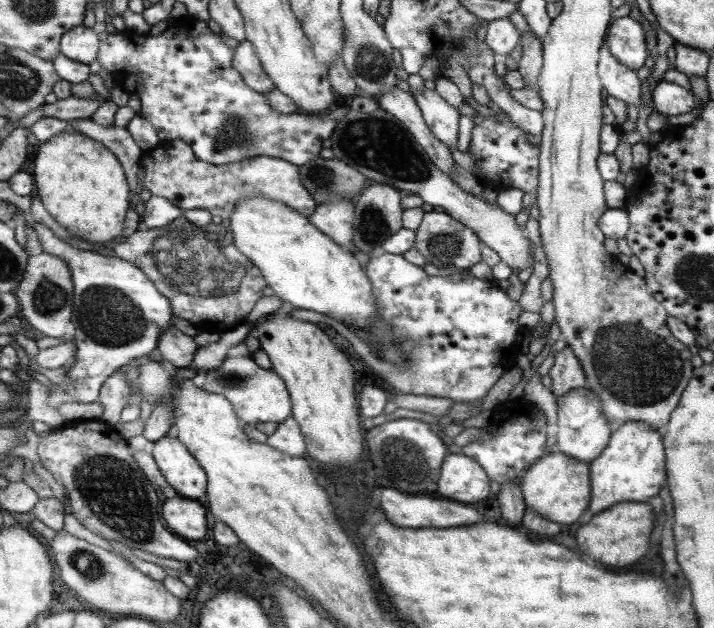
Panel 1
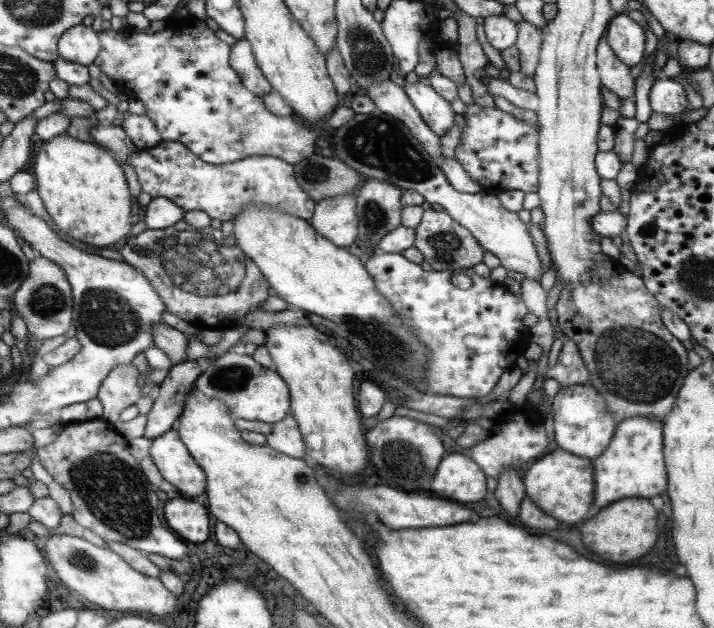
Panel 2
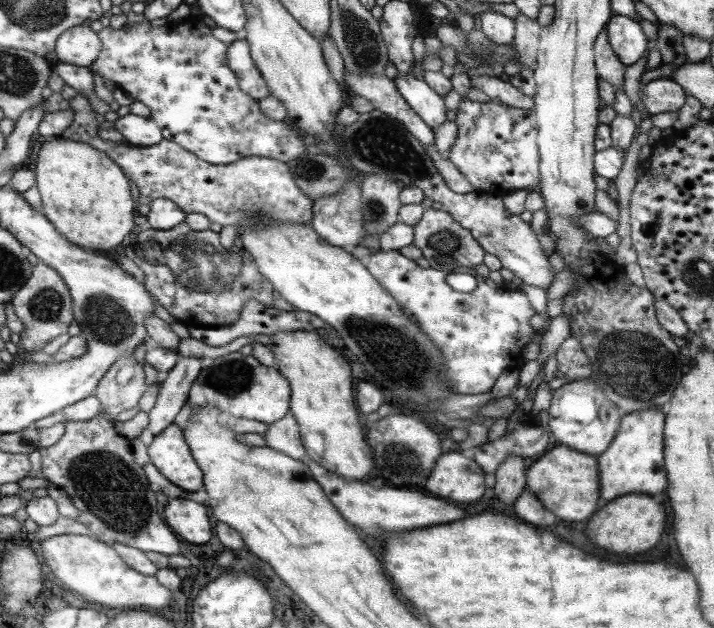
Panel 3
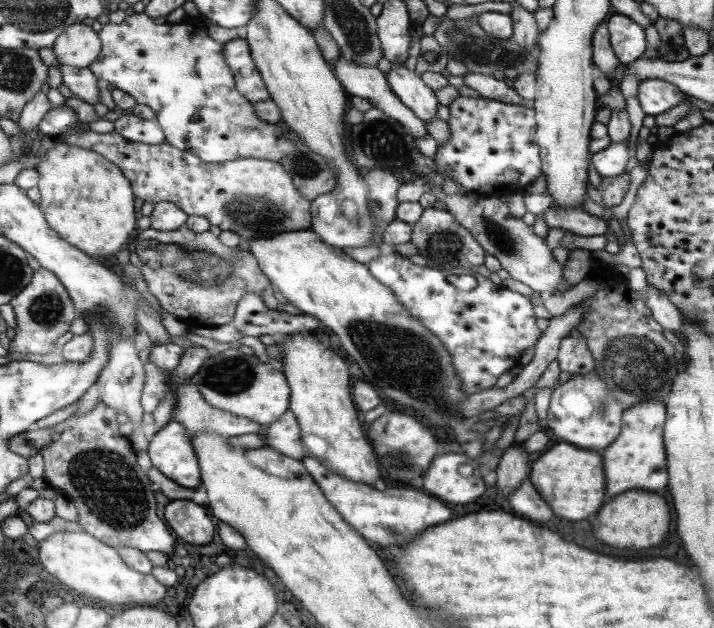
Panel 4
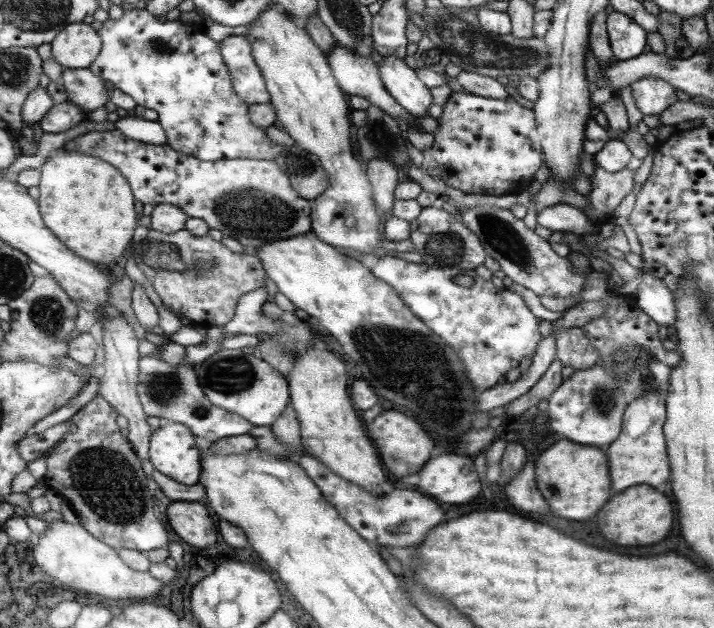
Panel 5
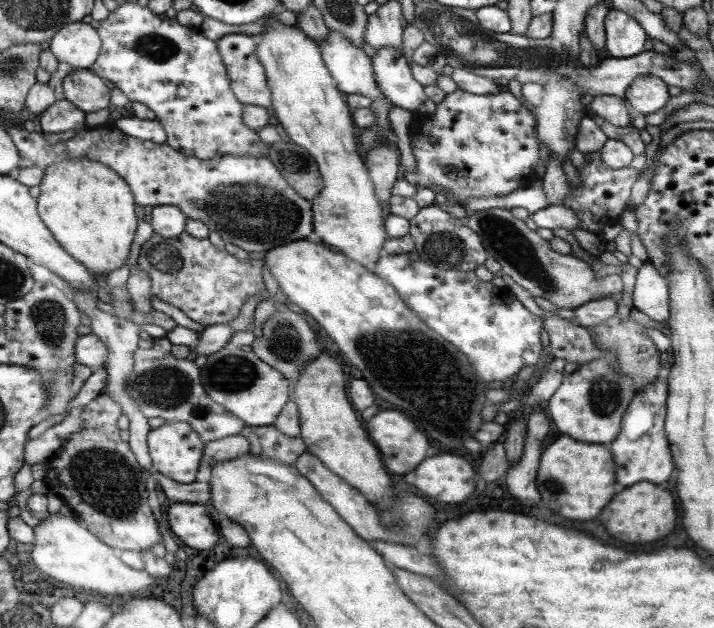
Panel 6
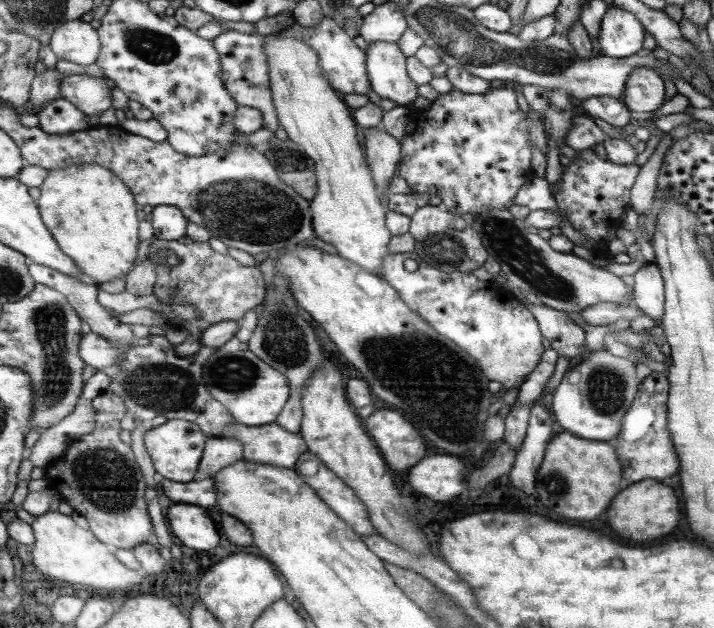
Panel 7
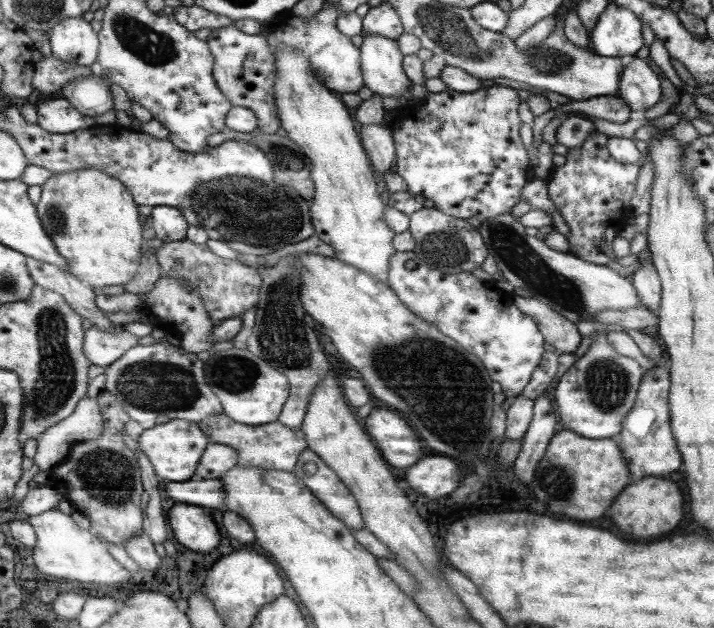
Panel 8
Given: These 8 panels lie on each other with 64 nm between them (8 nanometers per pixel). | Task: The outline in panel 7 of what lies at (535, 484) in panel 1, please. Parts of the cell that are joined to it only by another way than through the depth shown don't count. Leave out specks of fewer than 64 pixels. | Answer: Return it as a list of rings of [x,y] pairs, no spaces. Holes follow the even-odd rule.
[[[559,431],[545,449],[541,470],[537,472],[537,498],[551,512],[575,518],[575,520],[593,520],[599,516],[611,498],[619,492],[621,470],[615,456],[614,446],[609,441],[593,441],[577,438],[569,432]]]

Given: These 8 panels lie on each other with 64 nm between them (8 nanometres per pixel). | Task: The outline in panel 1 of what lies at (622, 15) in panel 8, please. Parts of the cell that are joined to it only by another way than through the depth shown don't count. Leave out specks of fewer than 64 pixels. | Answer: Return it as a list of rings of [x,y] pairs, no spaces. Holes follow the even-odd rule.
[[[628,15],[612,22],[608,36],[605,37],[605,46],[612,52],[617,62],[623,63],[632,71],[637,71],[643,66],[643,60],[647,60],[643,30],[639,22],[631,20]]]

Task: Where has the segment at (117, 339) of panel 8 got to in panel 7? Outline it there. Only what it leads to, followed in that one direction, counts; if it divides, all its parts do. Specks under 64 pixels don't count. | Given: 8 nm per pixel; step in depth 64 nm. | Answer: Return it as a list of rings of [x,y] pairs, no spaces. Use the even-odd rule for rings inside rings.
[[[89,331],[81,338],[80,358],[91,368],[109,371],[115,363],[117,353],[119,353],[117,346],[113,346],[95,332]]]

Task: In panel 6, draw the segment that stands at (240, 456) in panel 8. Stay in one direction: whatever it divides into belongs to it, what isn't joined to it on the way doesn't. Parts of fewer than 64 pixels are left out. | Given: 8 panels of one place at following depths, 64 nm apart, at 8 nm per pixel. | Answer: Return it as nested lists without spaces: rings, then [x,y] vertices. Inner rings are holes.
[[[273,425],[243,426],[239,435],[249,441],[249,455],[267,457],[287,465],[294,465],[297,457],[306,451],[304,440],[300,436],[289,438]]]

